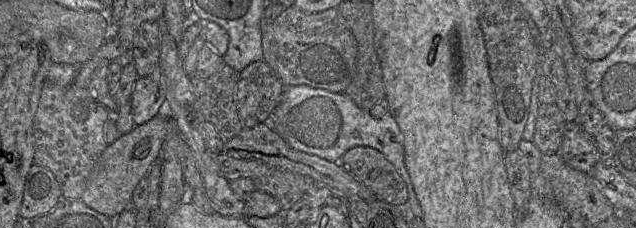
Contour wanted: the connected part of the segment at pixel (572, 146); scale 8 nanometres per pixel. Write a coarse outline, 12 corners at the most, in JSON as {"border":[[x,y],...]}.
{"border":[[567,122],[559,155],[593,176],[603,159],[593,138]]}

